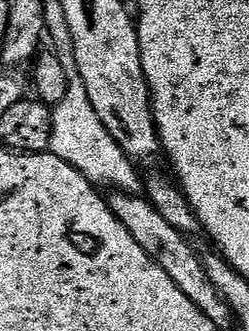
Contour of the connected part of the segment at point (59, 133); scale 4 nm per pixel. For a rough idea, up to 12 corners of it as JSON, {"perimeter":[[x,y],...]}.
{"perimeter":[[73,52],[49,153],[95,188],[141,195],[135,159],[100,124]]}

